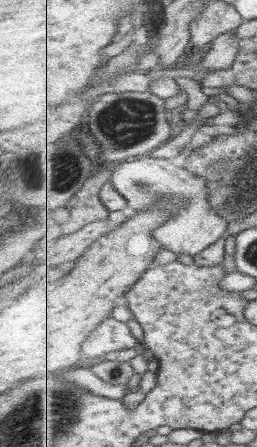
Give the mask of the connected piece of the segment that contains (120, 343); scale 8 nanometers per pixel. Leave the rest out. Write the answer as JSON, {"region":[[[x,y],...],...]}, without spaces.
{"region":[[[111,316],[103,320],[103,324],[97,326],[85,340],[81,366],[93,368],[97,363],[110,361],[105,359],[105,354],[129,350],[129,348],[140,350],[142,347],[143,343],[131,332],[129,324]]]}

